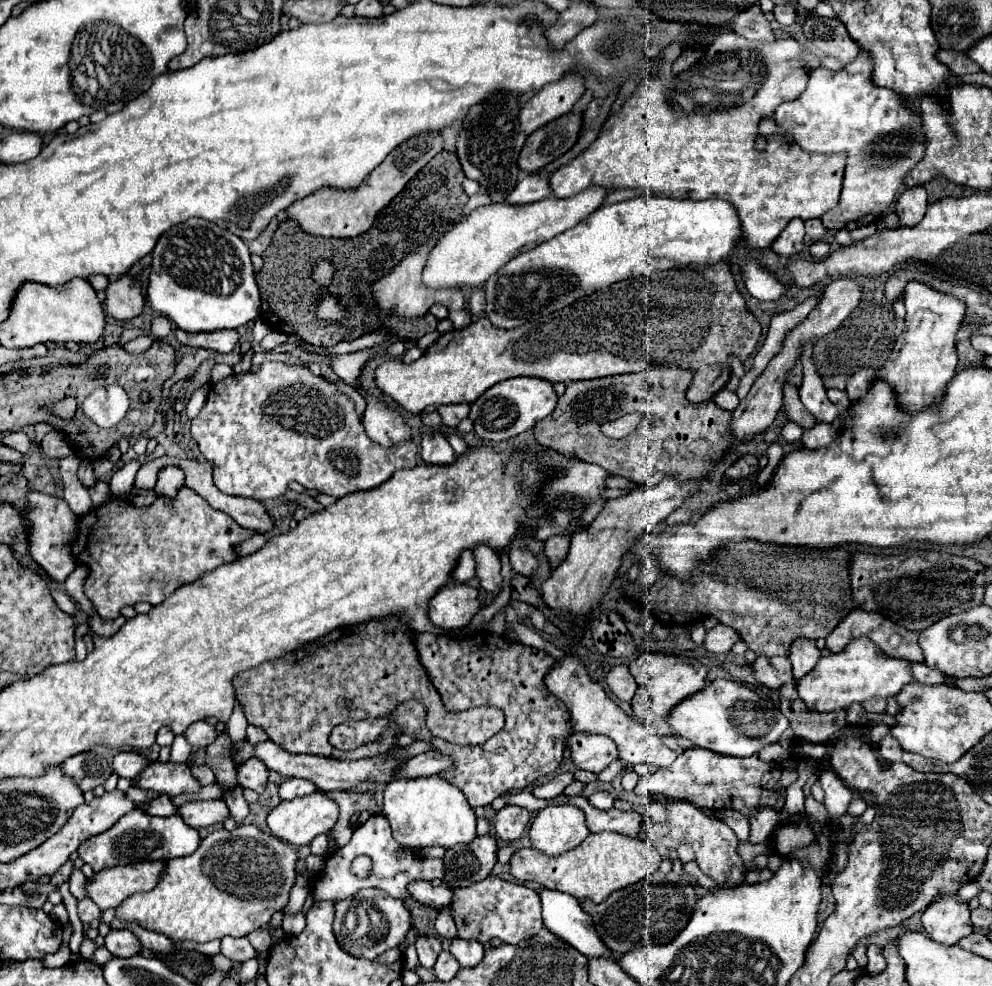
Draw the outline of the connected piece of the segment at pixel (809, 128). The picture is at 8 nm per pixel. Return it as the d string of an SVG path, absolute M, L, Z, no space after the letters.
M860 50L858 58L840 72L828 68L818 68L810 72L806 90L794 102L782 104L776 110L776 124L782 134L790 134L804 150L822 152L822 154L848 154L848 166L844 172L844 186L840 202L822 216L822 224L828 230L856 230L876 222L886 208L896 200L902 178L924 158L926 154L926 136L922 132L922 118L918 112L904 106L904 98L888 88L878 88L870 80L872 58L868 52Z

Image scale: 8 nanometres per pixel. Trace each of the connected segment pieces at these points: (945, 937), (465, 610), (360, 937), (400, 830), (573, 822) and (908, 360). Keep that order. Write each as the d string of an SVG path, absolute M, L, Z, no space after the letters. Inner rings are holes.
M942 892L938 900L932 900L932 904L922 912L922 924L928 936L944 946L954 946L960 938L970 936L974 930L968 902L960 900L958 892Z
M452 582L430 600L428 616L444 630L458 630L468 626L478 610L478 590L468 584Z
M368 888L356 892L346 900L336 904L334 918L334 934L340 948L356 958L374 960L390 948L400 946L406 940L408 930L412 928L412 914L402 900L388 896L388 892L380 892L380 888ZM352 926L352 928L350 928Z
M440 776L430 778L396 778L384 788L382 814L388 818L394 838L402 846L444 846L470 844L476 838L476 816L466 796Z
M572 804L546 806L530 826L530 842L546 856L560 856L576 848L590 834L586 816Z
M910 280L906 286L904 302L906 328L898 336L890 358L878 370L878 376L896 386L896 396L904 410L920 412L942 398L944 386L956 374L956 332L964 320L966 304L916 280Z

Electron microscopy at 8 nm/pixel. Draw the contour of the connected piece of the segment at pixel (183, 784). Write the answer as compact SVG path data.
M150 762L136 778L134 786L146 788L146 790L156 790L168 796L176 796L182 792L198 792L200 784L198 780L192 778L190 766L184 764L174 764L174 762Z

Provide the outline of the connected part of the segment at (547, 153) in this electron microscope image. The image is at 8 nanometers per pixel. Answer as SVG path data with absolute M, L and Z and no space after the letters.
M568 112L528 134L518 158L518 166L534 174L546 164L564 156L578 142L582 132L582 116L582 112Z

